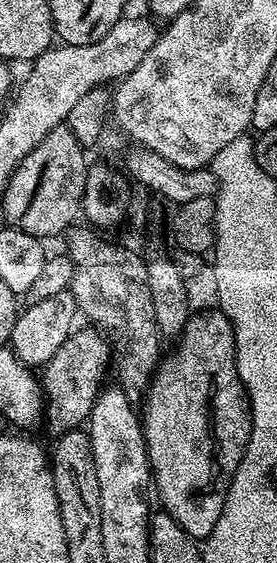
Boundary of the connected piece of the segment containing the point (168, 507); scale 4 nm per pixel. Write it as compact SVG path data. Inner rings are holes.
M210 307L206 313L194 312L175 344L177 350L157 366L144 394L139 416L145 433L151 481L155 486L156 500L157 497L161 500L160 508L169 513L187 535L204 539L215 531L215 523L219 523L229 484L249 442L253 420L249 414L249 399L237 370L235 333L225 313L216 307Z

